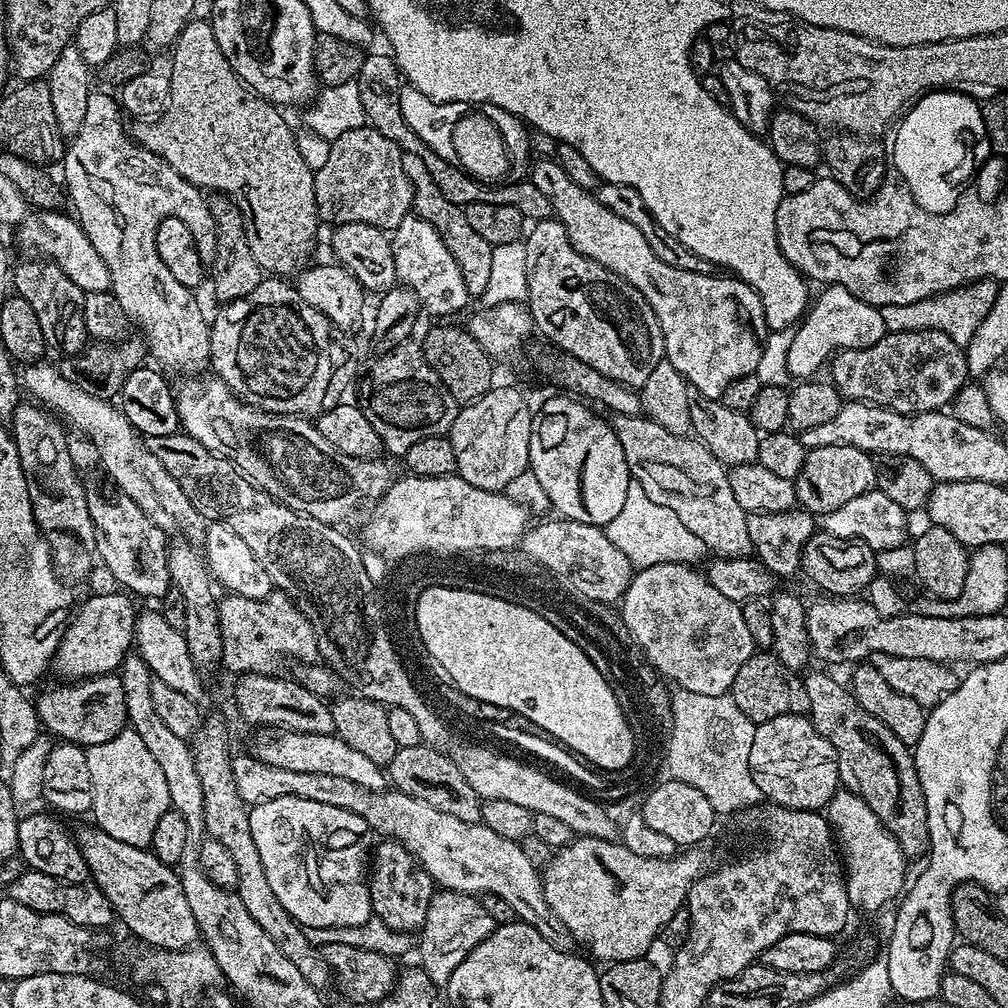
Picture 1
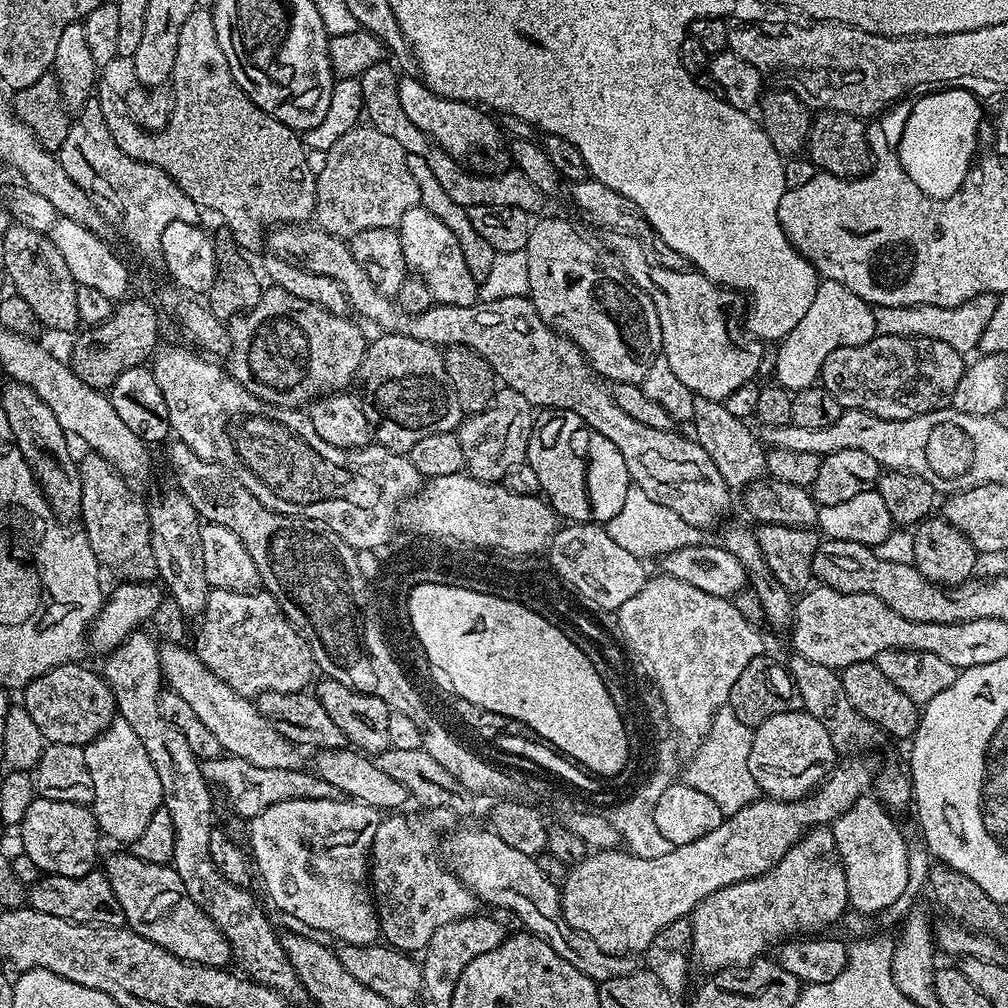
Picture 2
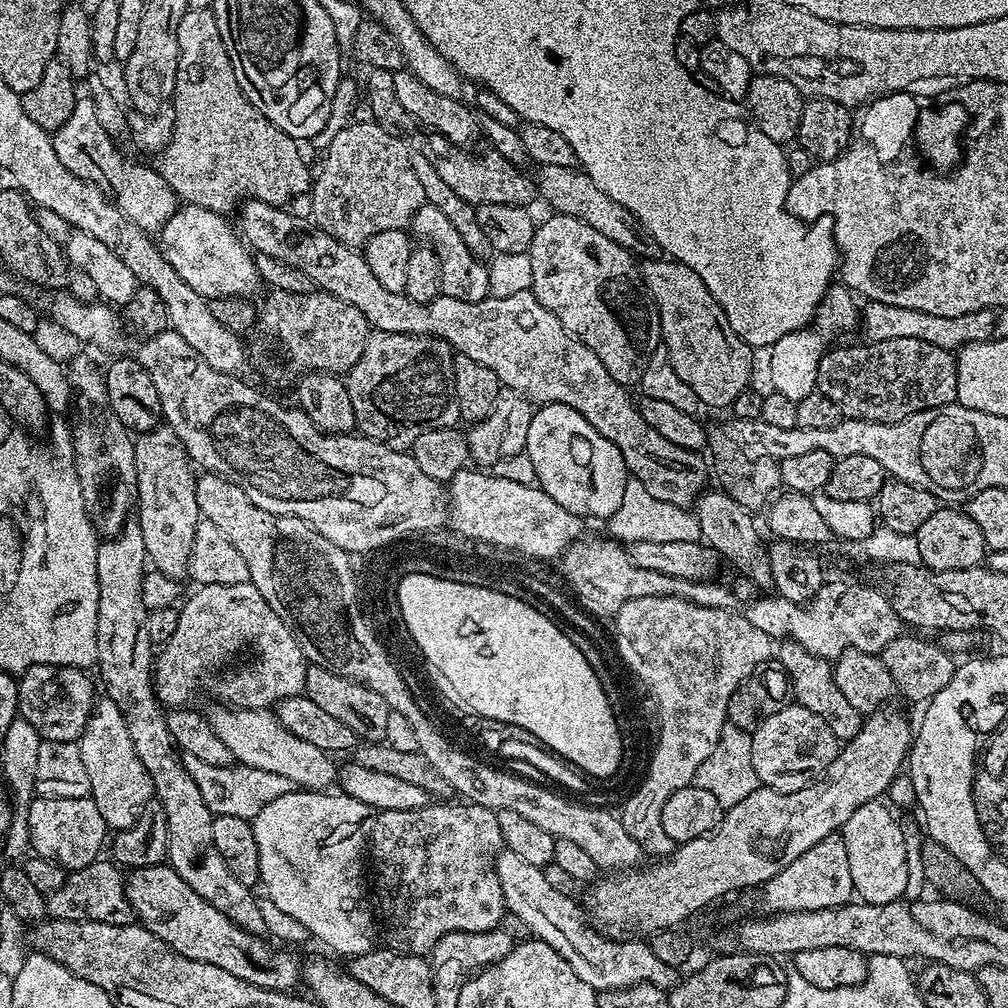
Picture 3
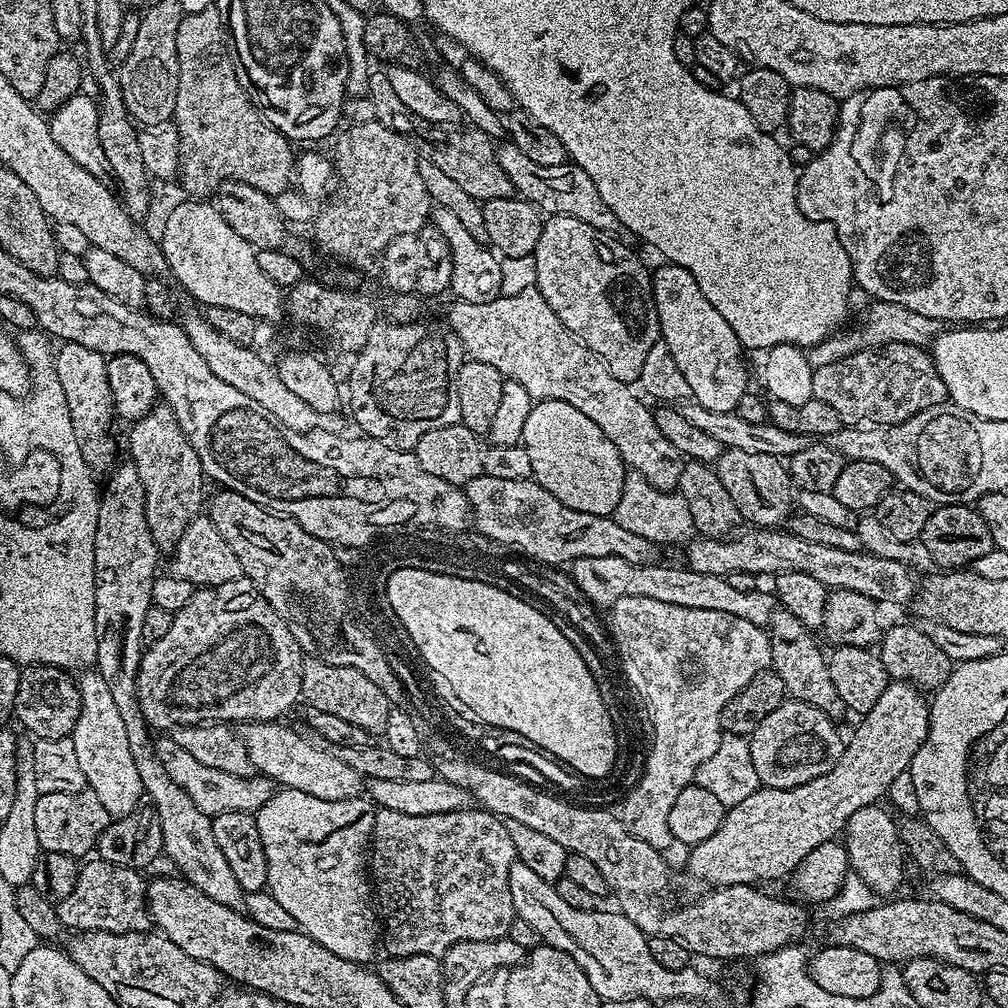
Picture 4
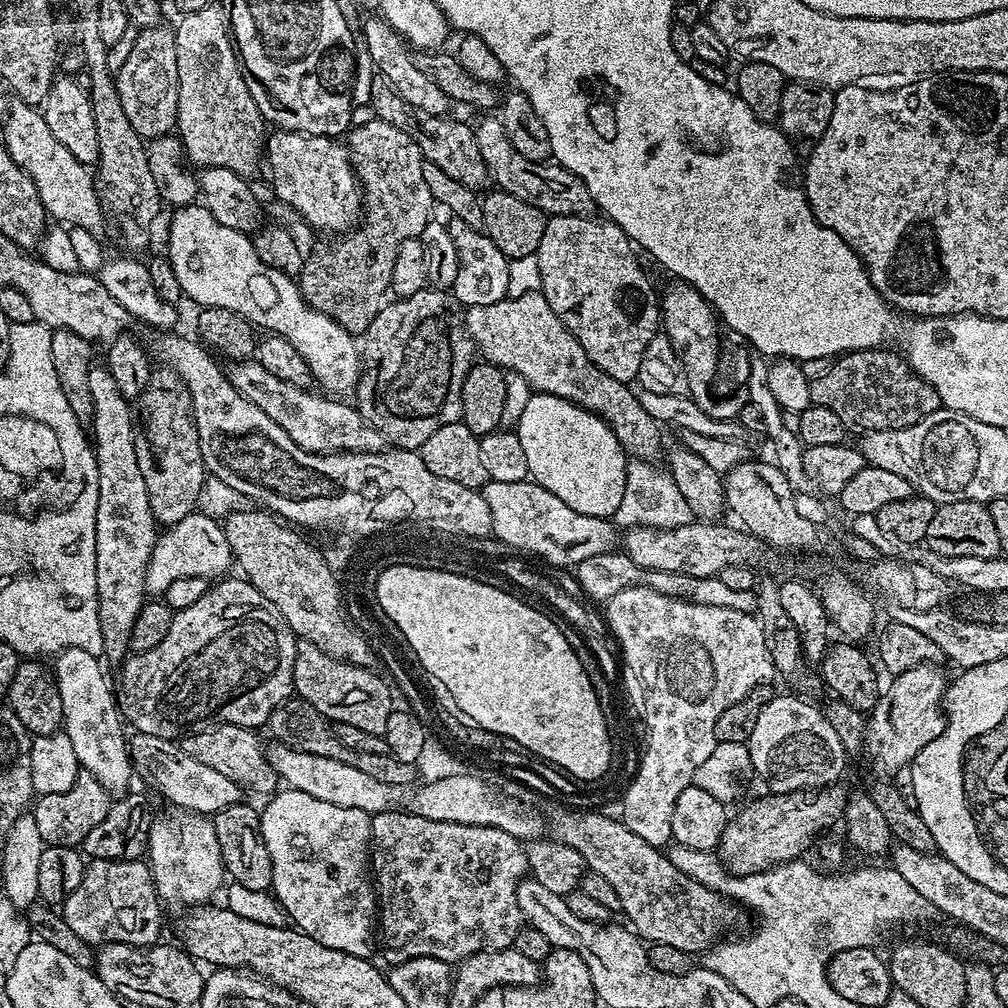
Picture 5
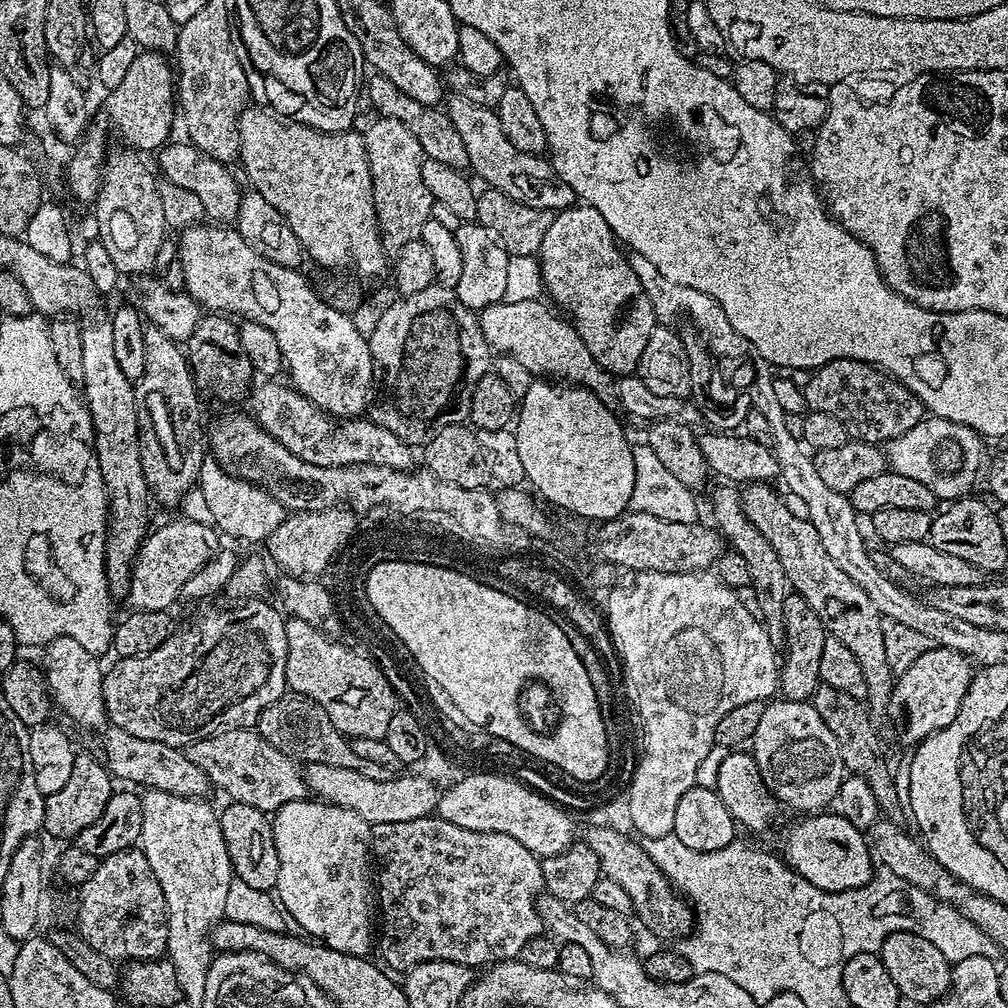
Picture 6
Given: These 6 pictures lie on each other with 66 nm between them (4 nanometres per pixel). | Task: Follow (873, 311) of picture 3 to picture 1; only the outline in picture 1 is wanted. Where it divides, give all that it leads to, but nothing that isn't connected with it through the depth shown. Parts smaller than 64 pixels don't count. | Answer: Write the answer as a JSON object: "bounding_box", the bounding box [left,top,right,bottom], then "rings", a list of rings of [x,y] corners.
{"bounding_box":[880,279,1000,348],"rings":[[[980,279],[952,291],[941,292],[936,296],[922,299],[920,302],[906,303],[904,306],[884,306],[880,308],[880,313],[889,332],[937,329],[946,334],[956,345],[964,348],[974,336],[974,331],[977,330],[979,323],[986,318],[987,311],[993,306],[1000,288],[999,285],[997,280]]]}

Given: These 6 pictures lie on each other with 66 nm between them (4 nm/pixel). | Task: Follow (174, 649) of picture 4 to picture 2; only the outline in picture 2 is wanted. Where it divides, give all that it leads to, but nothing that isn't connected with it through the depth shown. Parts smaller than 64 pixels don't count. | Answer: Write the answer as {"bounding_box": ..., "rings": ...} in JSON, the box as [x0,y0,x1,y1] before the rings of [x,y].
{"bounding_box":[196,589,313,698],"rings":[[[211,589],[197,624],[200,625],[196,628],[196,656],[239,696],[255,698],[263,692],[302,692],[313,683],[310,650],[269,592]]]}

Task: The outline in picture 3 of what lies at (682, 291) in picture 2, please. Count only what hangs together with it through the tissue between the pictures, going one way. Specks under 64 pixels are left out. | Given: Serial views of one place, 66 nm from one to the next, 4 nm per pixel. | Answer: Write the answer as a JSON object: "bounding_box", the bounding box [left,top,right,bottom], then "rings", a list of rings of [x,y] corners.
{"bounding_box":[639,258,754,409],"rings":[[[661,258],[658,260],[644,260],[639,265],[640,277],[644,280],[644,289],[652,297],[652,302],[656,306],[656,313],[660,319],[660,339],[662,347],[668,352],[670,362],[674,370],[678,370],[678,378],[694,390],[694,394],[700,399],[701,405],[709,404],[712,408],[727,409],[749,387],[748,379],[752,376],[752,355],[754,349],[752,345],[746,343],[730,326],[722,306],[706,290],[706,282],[690,270],[690,266],[679,264],[671,258]]]}

